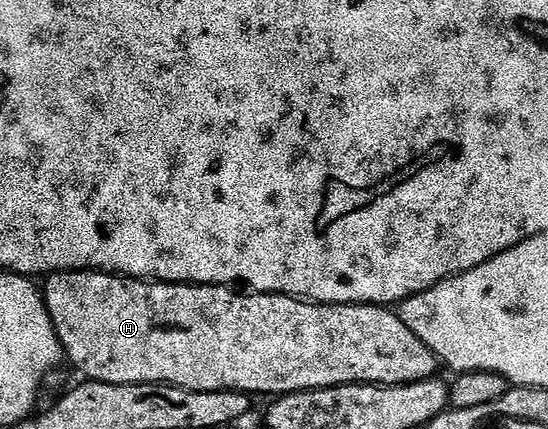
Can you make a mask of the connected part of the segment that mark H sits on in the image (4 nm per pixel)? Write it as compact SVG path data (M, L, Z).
M84 270L81 272L52 272L41 288L49 316L63 343L68 361L72 360L87 380L102 384L172 384L190 392L246 392L278 398L288 392L313 392L317 388L339 388L342 384L412 384L430 380L441 368L441 361L401 322L398 311L377 304L316 304L300 300L298 296L282 294L250 294L238 296L238 291L221 284L161 284L146 280L133 280L110 272Z

